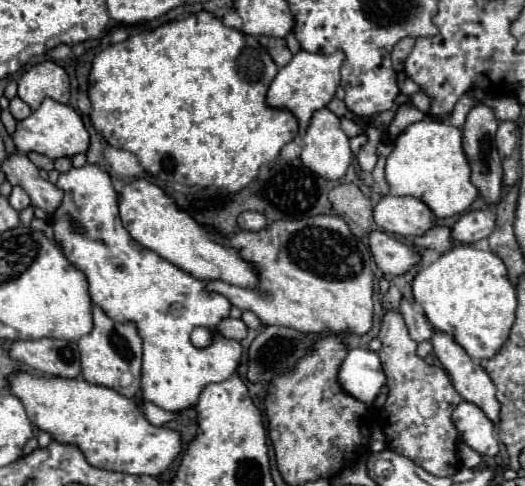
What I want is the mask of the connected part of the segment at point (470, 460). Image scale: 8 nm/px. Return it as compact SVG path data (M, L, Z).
M464 442L458 444L458 456L464 466L478 466L480 464L480 454L474 452L470 446L466 446Z

